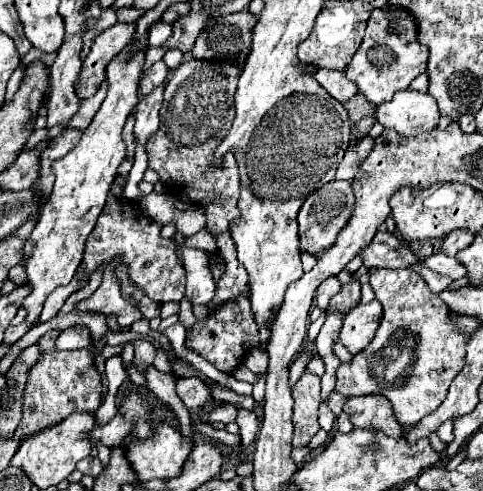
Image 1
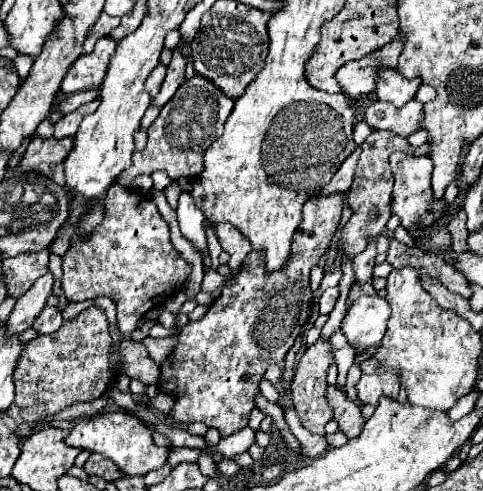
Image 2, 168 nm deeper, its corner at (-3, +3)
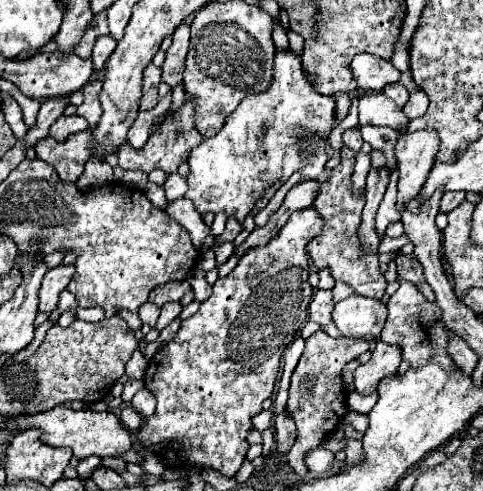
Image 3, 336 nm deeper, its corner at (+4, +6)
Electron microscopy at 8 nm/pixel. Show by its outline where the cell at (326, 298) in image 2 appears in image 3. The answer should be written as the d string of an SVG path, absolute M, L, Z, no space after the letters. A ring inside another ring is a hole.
M317 290L309 304L309 320L323 326L323 324L331 322L331 312L333 312L331 290Z

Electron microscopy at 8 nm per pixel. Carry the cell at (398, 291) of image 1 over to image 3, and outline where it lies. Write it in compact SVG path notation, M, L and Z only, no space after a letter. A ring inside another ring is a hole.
M401 284L399 290L391 296L389 304L389 316L385 322L385 328L381 332L381 340L385 344L399 344L403 350L403 360L411 364L411 368L421 368L427 362L437 360L439 364L445 364L447 368L453 366L453 360L447 352L447 330L441 322L441 310L435 302L427 302L415 284Z

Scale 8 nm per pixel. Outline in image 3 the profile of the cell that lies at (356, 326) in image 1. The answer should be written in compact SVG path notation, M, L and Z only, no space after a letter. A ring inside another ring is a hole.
M357 294L337 302L333 308L333 324L339 328L343 336L351 338L363 338L367 334L379 338L385 320L387 306L381 300Z

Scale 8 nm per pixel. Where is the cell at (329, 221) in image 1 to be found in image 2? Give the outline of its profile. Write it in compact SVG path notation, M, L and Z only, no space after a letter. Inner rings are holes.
M330 193L308 199L302 207L302 223L292 237L292 263L284 267L284 271L276 271L276 275L264 275L264 255L250 253L244 259L236 279L228 281L228 285L222 289L222 295L210 305L208 313L202 319L192 321L180 329L178 345L166 359L170 367L162 367L162 377L158 381L160 391L172 393L176 397L176 407L172 409L176 421L202 421L208 427L216 427L222 437L232 435L234 431L240 431L248 425L248 415L256 407L254 395L260 393L258 383L264 377L266 367L272 363L280 365L284 361L288 347L292 347L296 335L300 335L300 327L308 319L308 303L312 301L310 271L330 249L332 237L342 219L344 199L344 193Z

